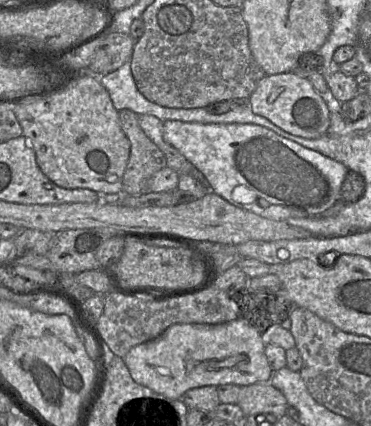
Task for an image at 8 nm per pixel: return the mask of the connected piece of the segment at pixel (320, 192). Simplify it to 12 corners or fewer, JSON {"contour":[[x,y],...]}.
{"contour":[[163,121],[213,192],[274,221],[337,215],[342,163],[248,123]]}

